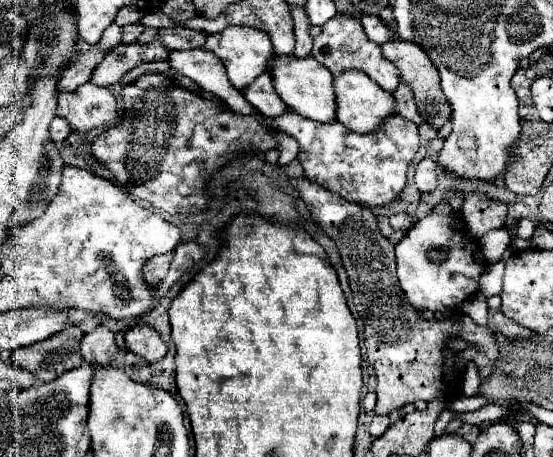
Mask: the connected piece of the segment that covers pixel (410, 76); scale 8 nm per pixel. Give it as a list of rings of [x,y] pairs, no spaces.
[[[387,41],[381,45],[381,53],[385,59],[389,59],[399,71],[401,71],[401,79],[411,87],[417,107],[419,107],[419,115],[423,115],[423,119],[433,127],[433,129],[441,129],[445,125],[445,121],[451,117],[451,105],[447,103],[441,85],[439,85],[439,73],[435,69],[435,65],[431,63],[431,59],[427,57],[427,53],[415,45],[415,43],[403,43],[403,41]]]

